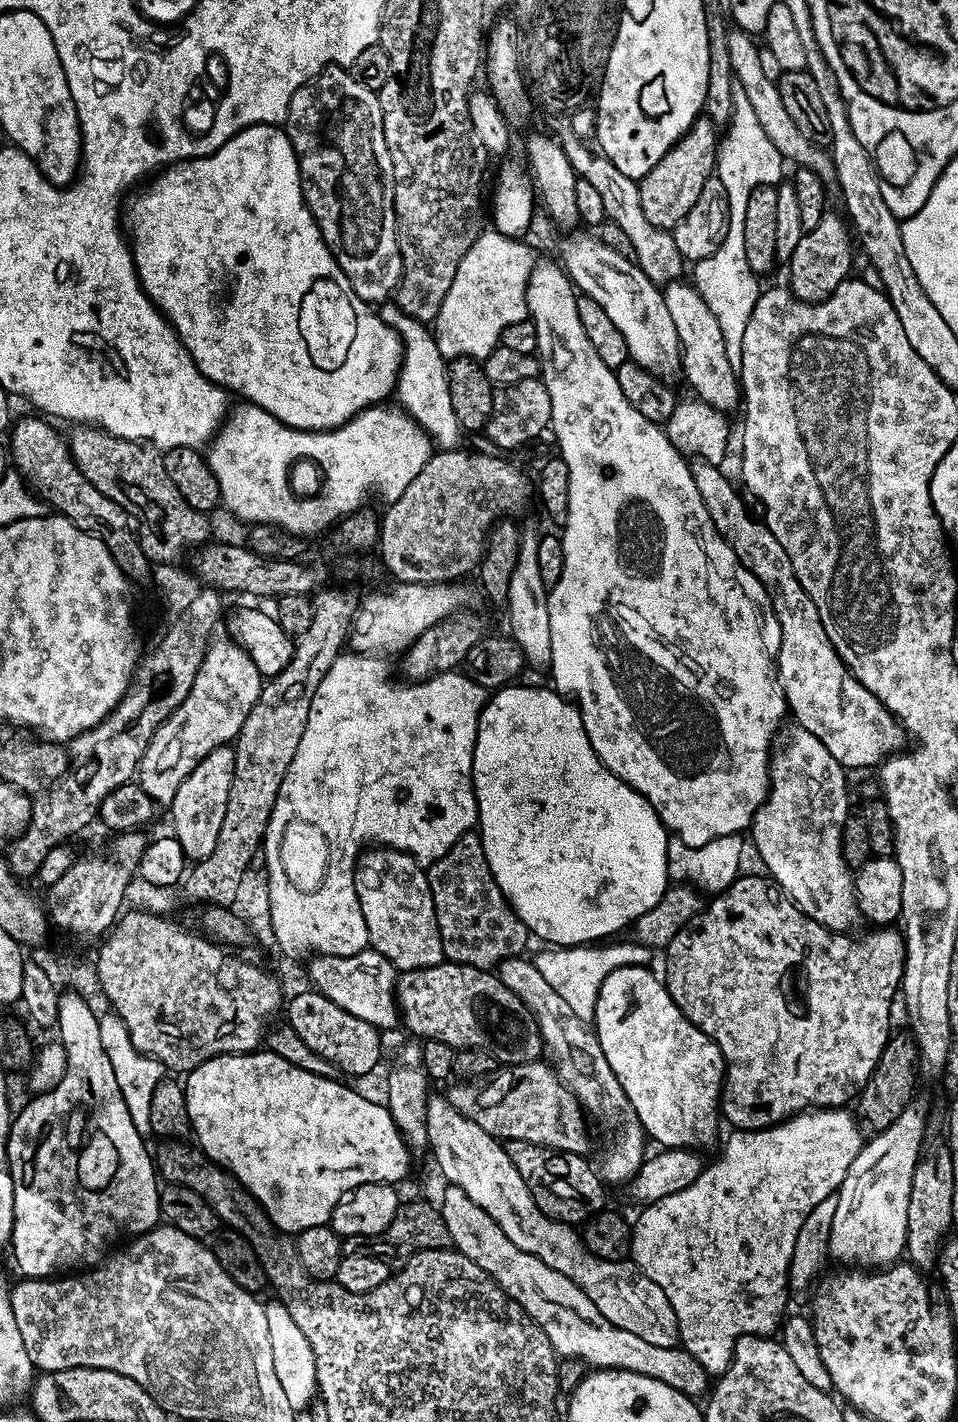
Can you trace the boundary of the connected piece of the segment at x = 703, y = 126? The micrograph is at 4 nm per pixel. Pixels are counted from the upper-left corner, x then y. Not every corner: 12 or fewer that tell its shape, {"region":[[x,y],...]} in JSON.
{"region":[[701,114],[638,181],[650,226],[671,230],[716,171]]}

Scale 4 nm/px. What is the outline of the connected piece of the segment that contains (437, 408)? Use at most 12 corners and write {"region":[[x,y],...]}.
{"region":[[382,312],[404,342],[399,407],[437,449],[459,449],[448,365],[425,321]]}

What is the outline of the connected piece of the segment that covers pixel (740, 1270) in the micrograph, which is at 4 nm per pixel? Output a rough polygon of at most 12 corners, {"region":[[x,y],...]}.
{"region":[[844,1108],[729,1131],[639,1209],[631,1263],[719,1377],[771,1337],[806,1214],[866,1136]]}

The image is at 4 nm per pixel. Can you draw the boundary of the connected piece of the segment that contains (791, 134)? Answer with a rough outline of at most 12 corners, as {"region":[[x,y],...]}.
{"region":[[728,33],[735,83],[785,161],[825,186],[832,157],[802,138],[776,82],[766,79],[749,33]]}

